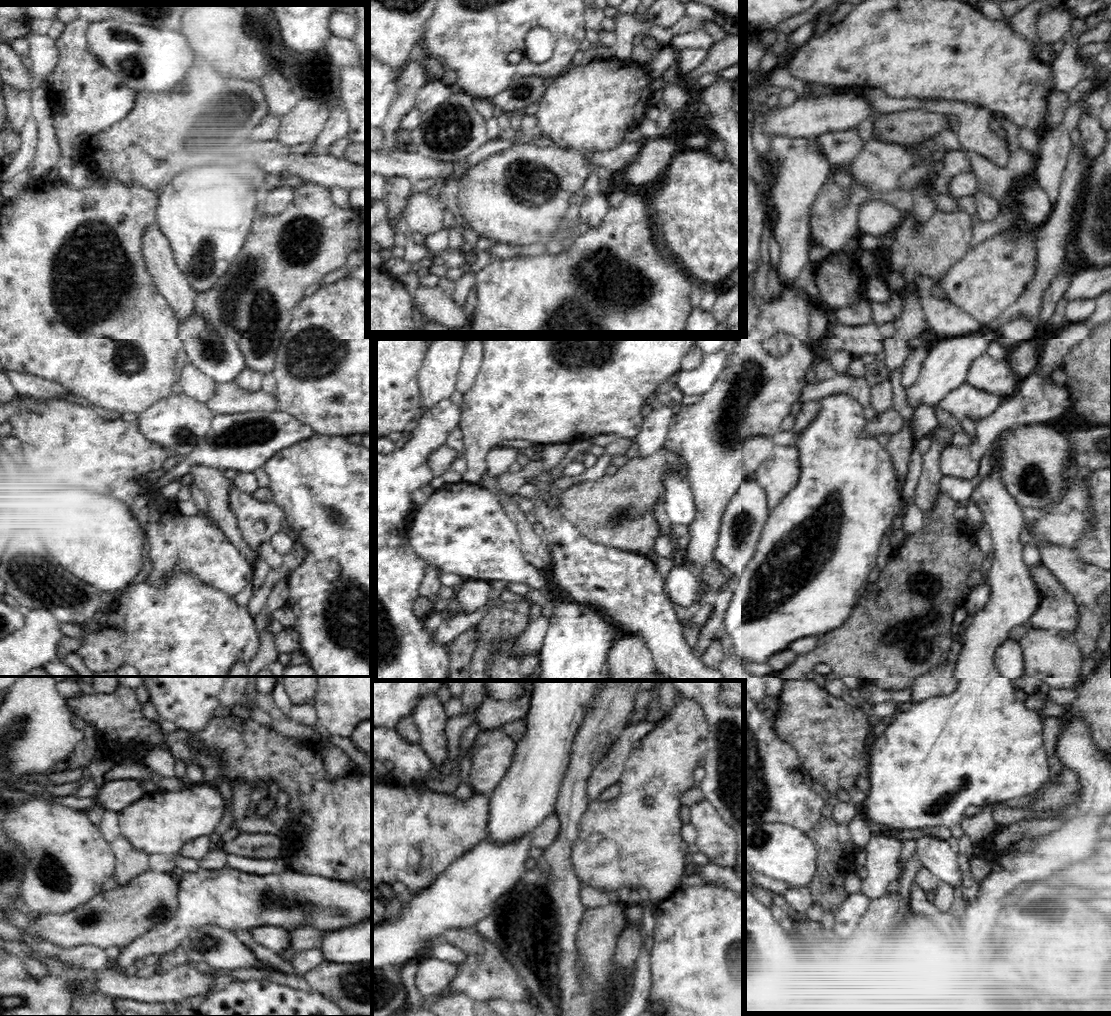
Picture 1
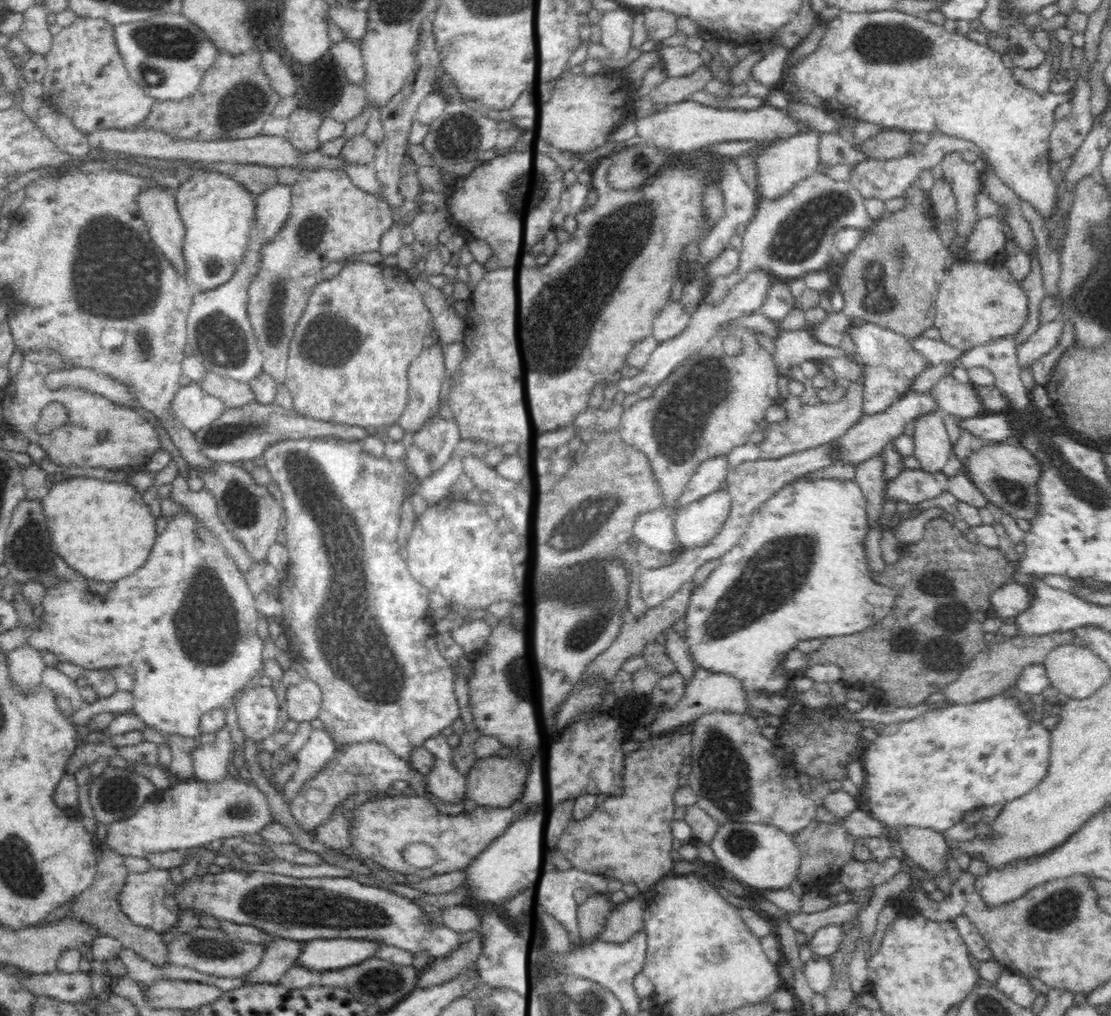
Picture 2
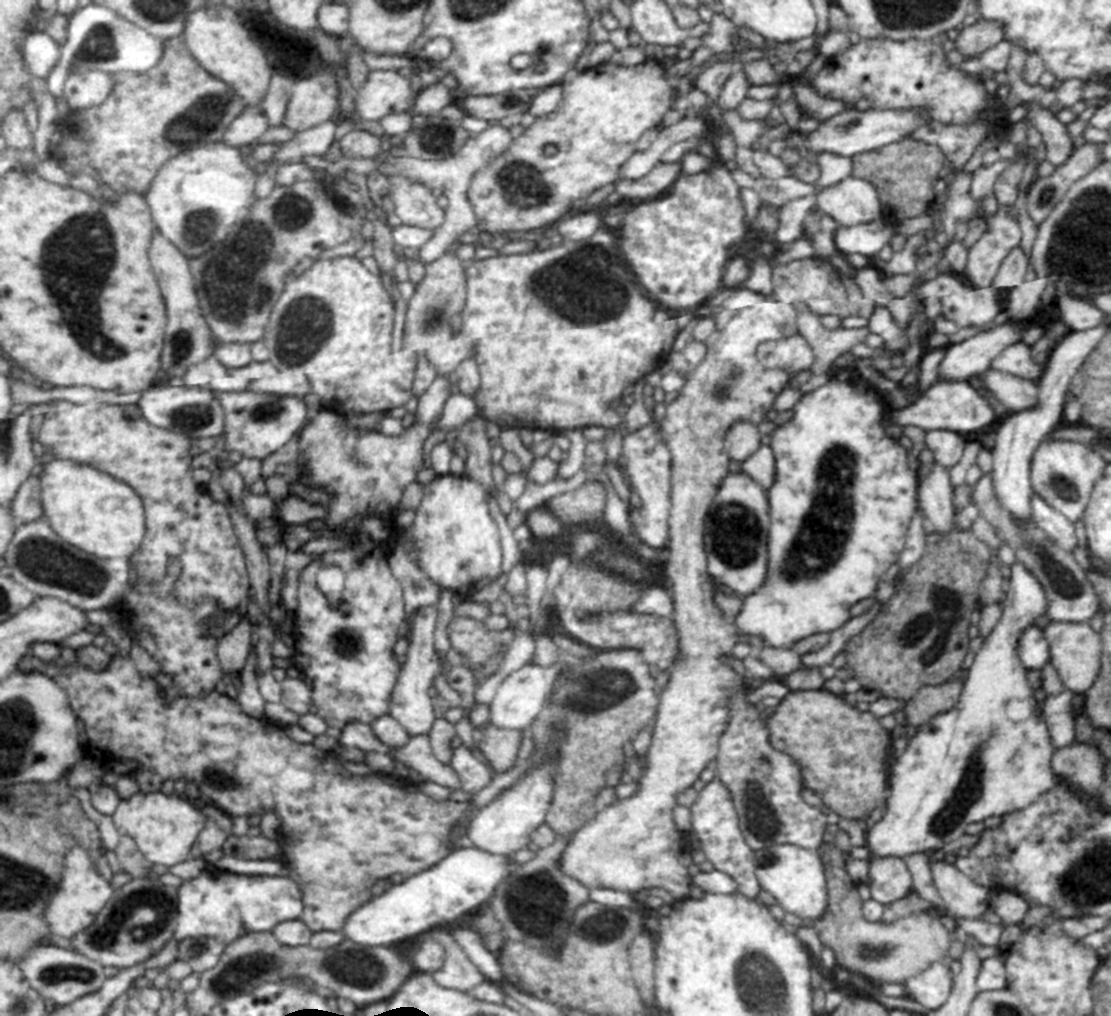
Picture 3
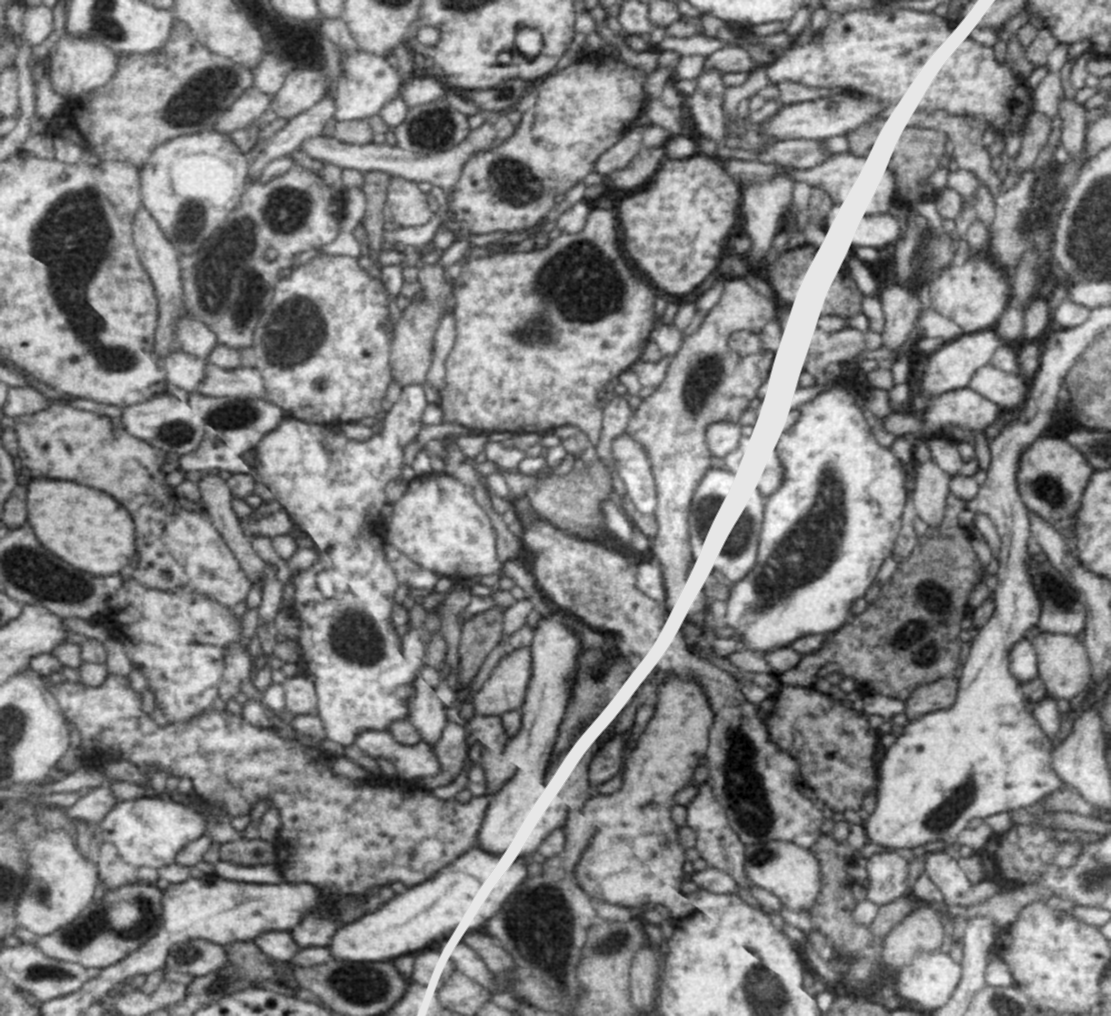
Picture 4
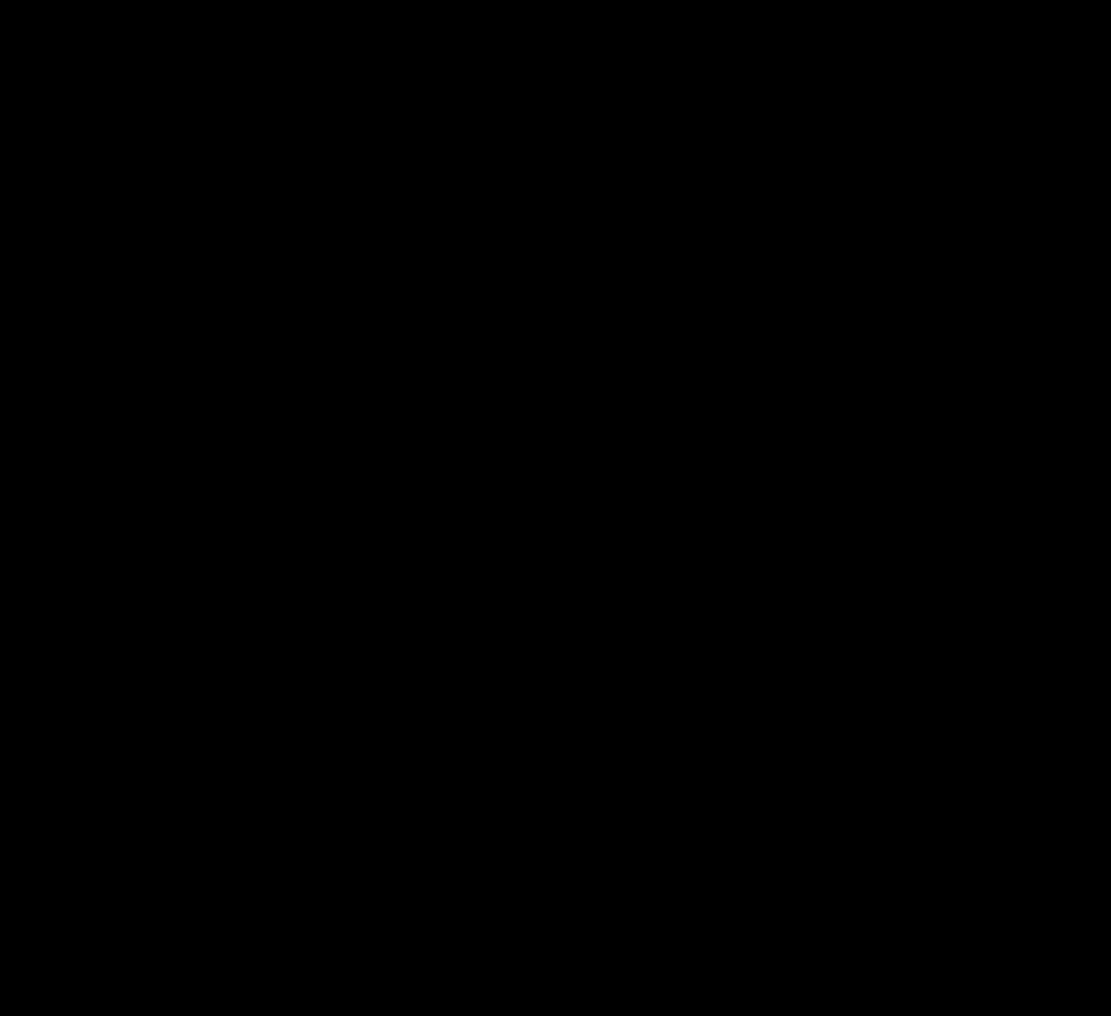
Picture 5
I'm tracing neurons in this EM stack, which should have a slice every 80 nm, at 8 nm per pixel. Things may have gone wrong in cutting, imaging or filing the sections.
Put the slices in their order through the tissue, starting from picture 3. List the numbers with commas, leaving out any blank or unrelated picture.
3, 4, 1, 2

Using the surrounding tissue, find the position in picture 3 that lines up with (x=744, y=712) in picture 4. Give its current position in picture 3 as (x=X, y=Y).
(x=752, y=718)

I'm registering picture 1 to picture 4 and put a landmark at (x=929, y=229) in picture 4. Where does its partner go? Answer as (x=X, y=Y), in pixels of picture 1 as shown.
(x=938, y=216)

